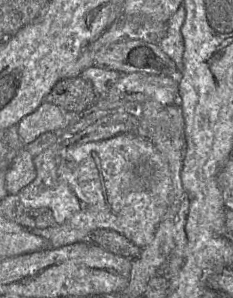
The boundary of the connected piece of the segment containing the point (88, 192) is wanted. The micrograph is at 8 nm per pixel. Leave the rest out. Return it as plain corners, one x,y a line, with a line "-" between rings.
47,132
25,146
34,157
37,175
17,196
27,208
50,208
57,223
31,232
48,240
52,247
91,243
90,238
98,229
114,230
141,249
152,242
169,206
172,180
166,158
150,140
125,132
102,141
63,146
59,144
59,133

